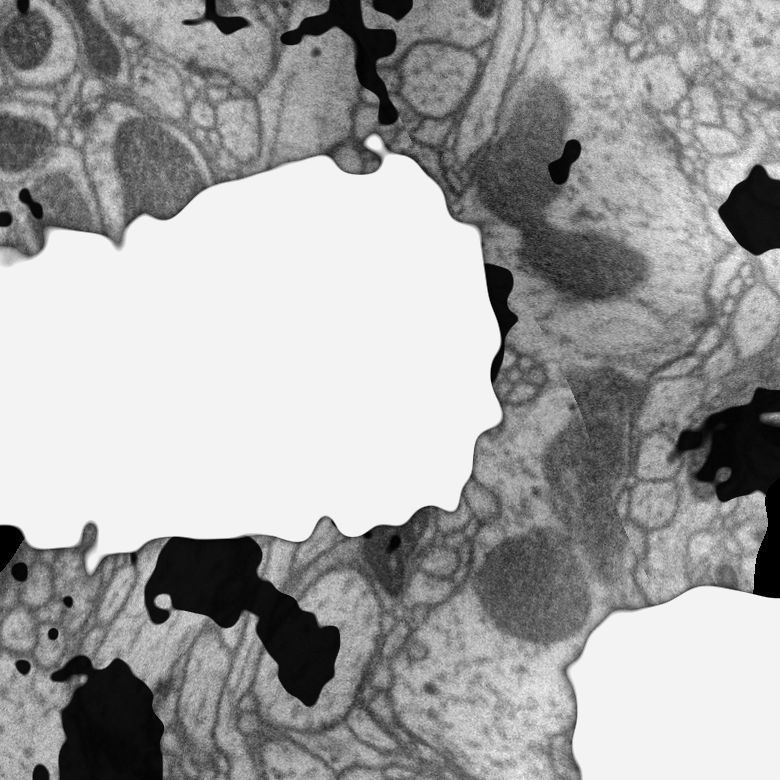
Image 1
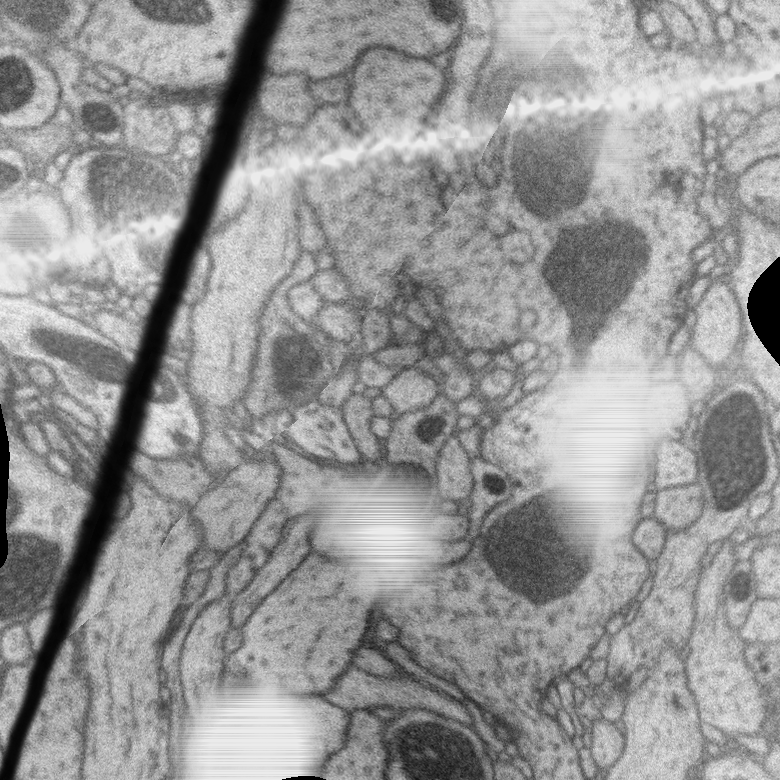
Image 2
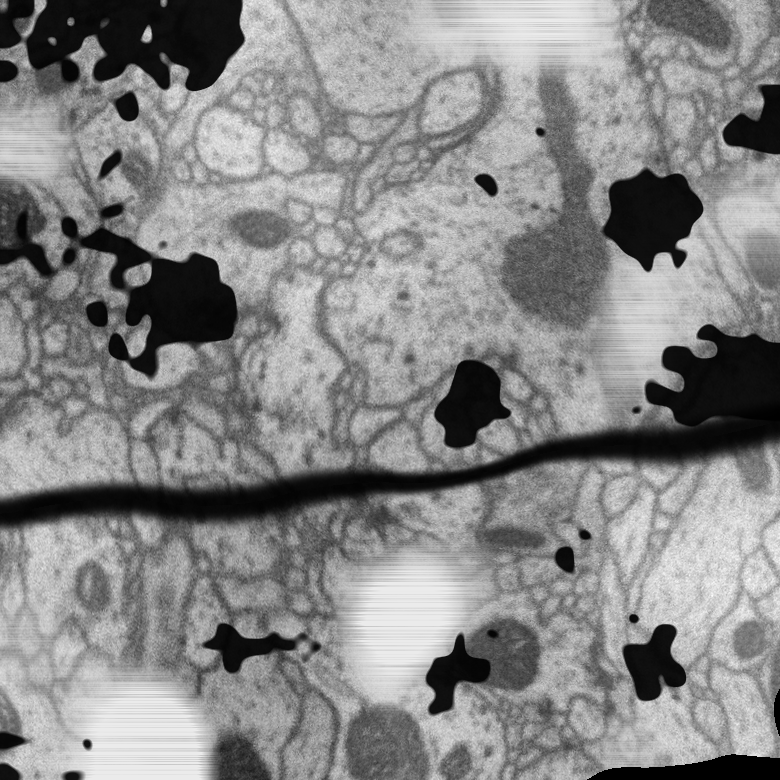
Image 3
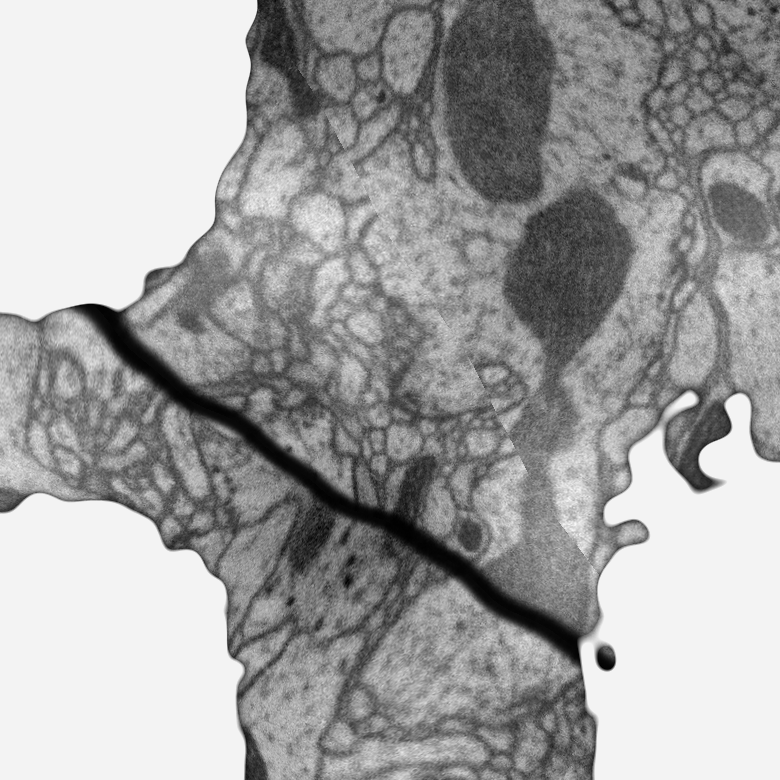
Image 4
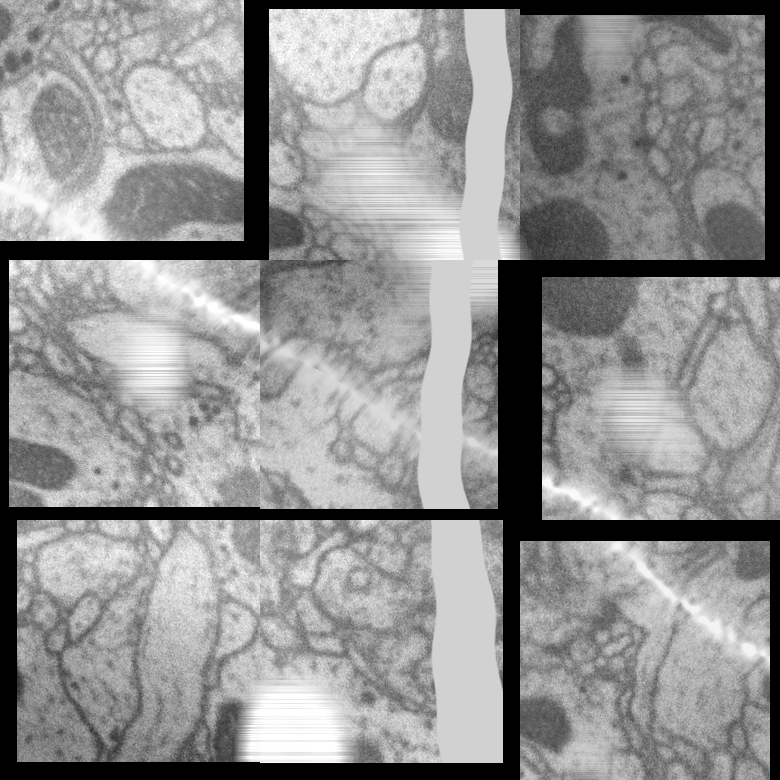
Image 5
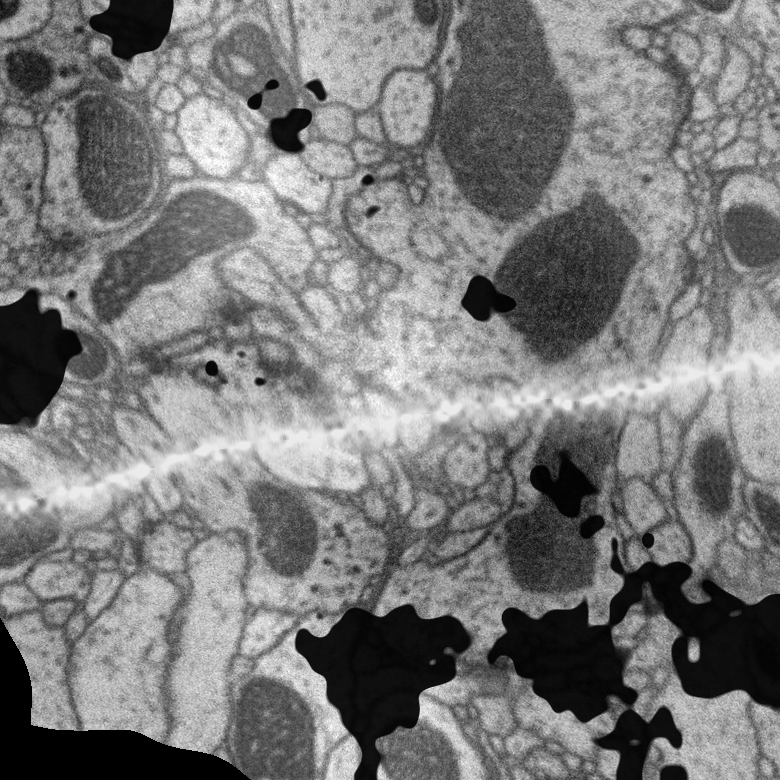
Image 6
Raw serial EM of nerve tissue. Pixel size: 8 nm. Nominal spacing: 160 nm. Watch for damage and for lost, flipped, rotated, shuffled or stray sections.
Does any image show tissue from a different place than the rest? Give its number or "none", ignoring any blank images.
none

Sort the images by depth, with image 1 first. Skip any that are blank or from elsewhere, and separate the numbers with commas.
1, 2, 4, 6, 5, 3

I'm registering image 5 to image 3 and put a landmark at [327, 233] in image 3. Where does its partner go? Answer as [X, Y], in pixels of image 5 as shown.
[335, 229]

